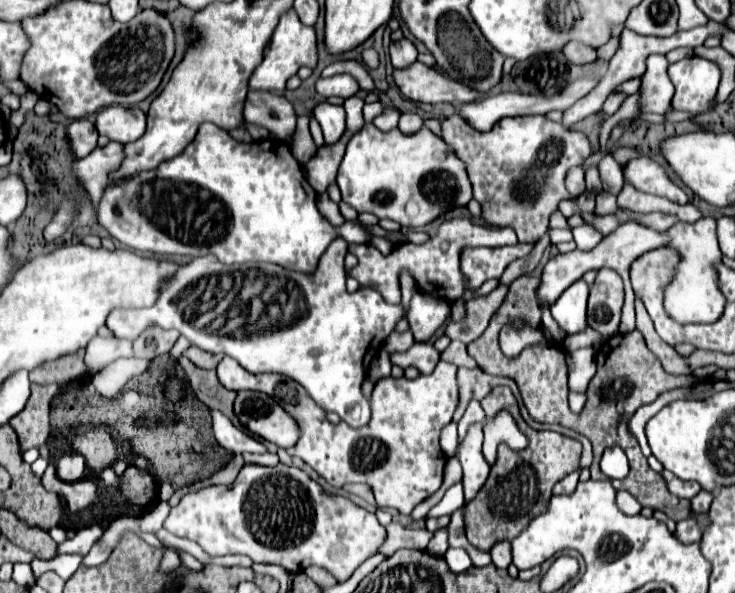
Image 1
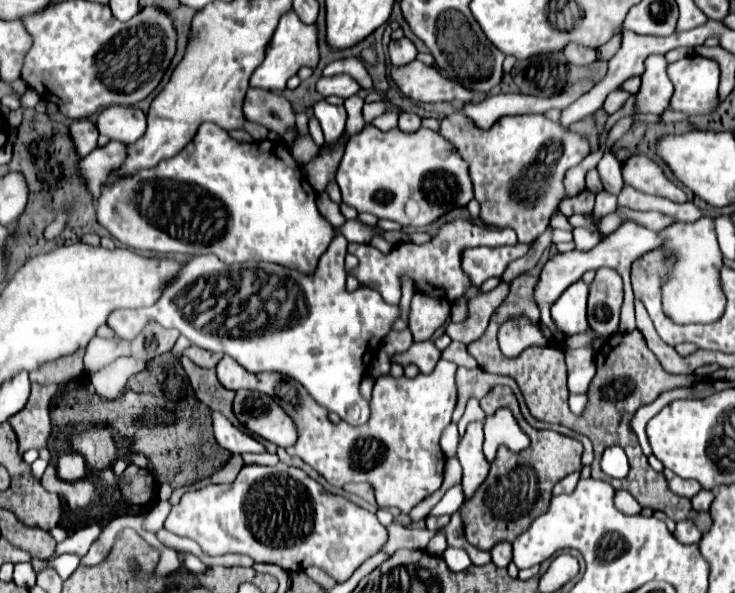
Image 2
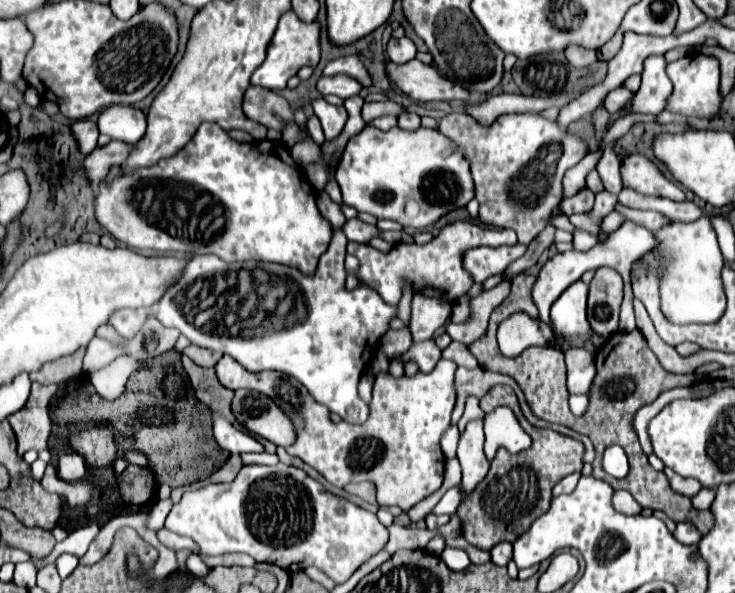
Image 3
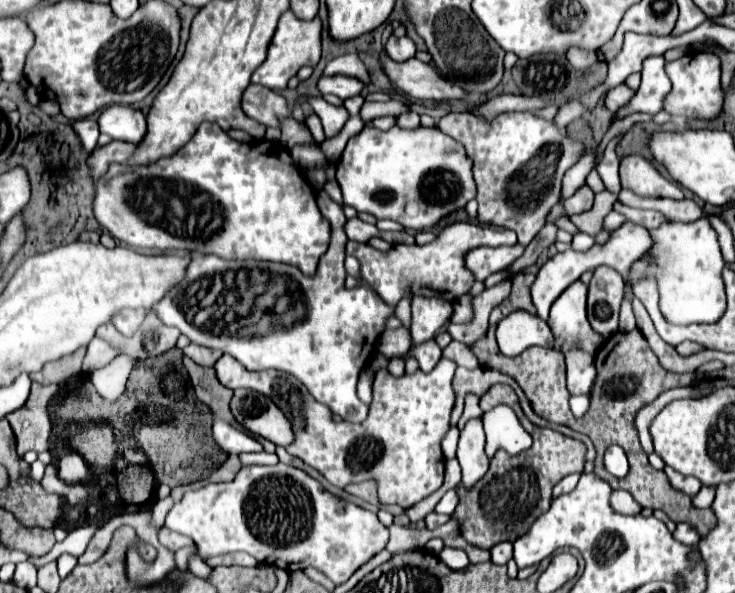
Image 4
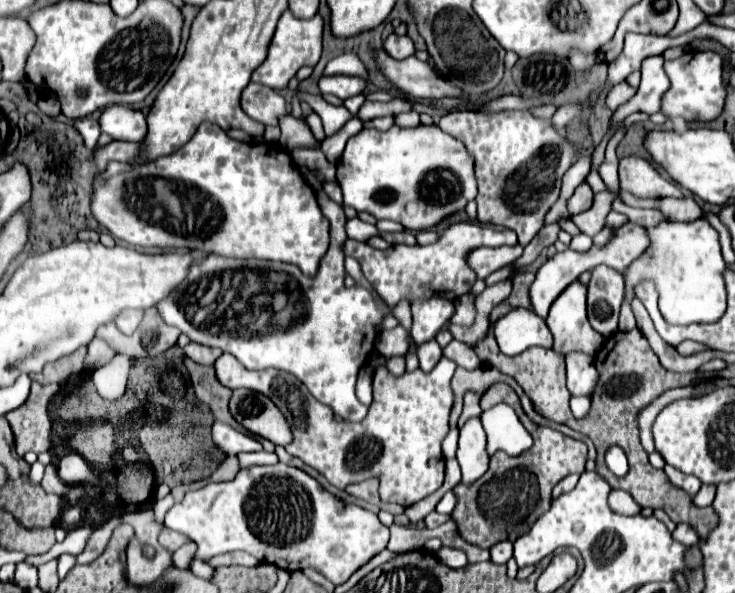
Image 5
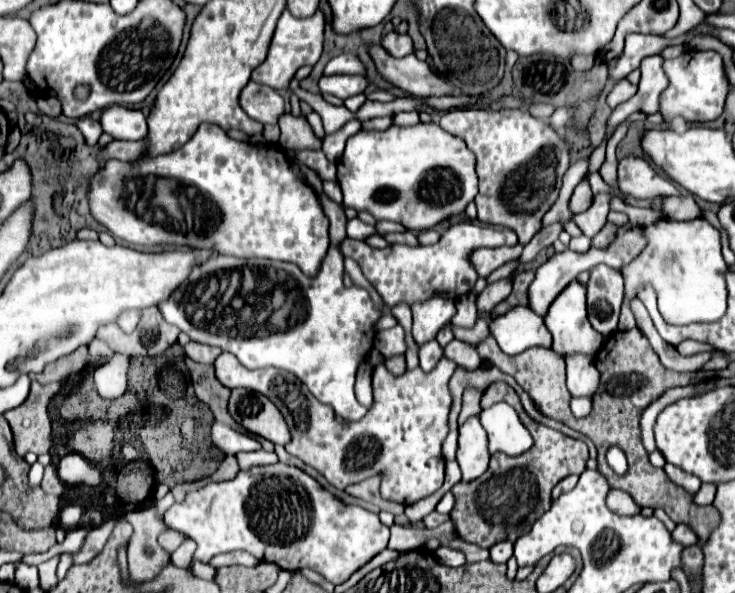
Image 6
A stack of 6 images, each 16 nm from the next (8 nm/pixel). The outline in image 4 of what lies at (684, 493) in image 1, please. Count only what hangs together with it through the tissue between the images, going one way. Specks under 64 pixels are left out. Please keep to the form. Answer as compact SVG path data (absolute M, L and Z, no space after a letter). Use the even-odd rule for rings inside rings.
M664 466L664 472L666 472L670 484L672 484L676 490L686 492L688 496L698 494L698 490L700 490L702 484L700 484L700 480L696 480L694 476L680 476L680 472L676 472L674 468L668 468L668 466Z

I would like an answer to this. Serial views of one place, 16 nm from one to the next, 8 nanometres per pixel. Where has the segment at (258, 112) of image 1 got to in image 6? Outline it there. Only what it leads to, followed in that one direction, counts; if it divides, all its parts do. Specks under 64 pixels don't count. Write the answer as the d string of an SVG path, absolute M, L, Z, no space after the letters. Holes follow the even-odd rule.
M252 80L244 86L240 94L240 106L250 118L262 124L276 124L278 118L284 114L282 96L276 90Z

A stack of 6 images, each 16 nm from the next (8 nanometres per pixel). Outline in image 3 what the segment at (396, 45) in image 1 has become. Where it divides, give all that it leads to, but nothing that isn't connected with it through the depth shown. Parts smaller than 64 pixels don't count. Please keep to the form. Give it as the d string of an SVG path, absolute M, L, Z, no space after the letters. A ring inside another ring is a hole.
M406 36L404 38L390 38L390 42L386 44L386 52L392 62L402 64L402 62L408 62L416 56L416 46Z

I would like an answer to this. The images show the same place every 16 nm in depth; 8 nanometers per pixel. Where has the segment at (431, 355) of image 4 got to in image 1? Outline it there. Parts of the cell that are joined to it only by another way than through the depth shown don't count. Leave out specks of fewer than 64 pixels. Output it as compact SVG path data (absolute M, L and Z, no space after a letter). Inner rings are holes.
M424 342L424 344L414 344L410 350L402 354L392 354L390 360L392 364L398 364L402 368L416 366L422 374L430 374L440 360L440 352L434 348L434 344Z

